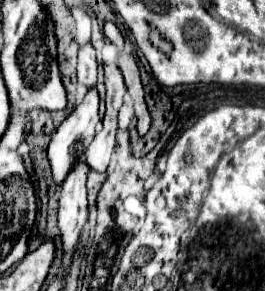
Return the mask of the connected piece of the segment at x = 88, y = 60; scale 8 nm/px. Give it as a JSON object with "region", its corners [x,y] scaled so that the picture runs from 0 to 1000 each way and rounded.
{"region":[[[325,155],[294,182],[294,285],[317,299],[362,292],[362,182],[347,155]]]}

